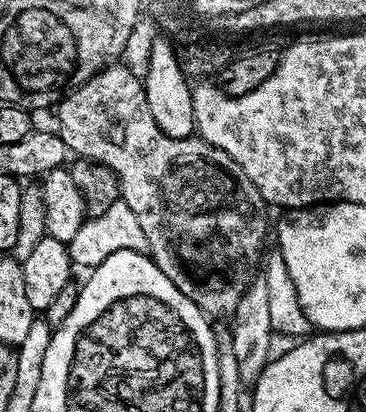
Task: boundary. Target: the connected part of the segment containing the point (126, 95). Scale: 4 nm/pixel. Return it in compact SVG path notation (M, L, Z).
M108 65L103 70L96 73L92 79L87 81L85 85L81 85L72 94L66 95L63 102L58 104L59 111L59 127L57 133L65 141L68 152L72 156L78 157L83 161L100 163L108 167L117 177L119 182L119 193L121 200L125 205L129 205L129 209L136 214L137 221L140 222L141 229L144 230L147 238L147 248L153 262L157 265L157 269L161 269L161 273L165 273L165 277L169 277L169 281L173 281L173 285L177 285L177 289L181 289L181 293L185 293L185 297L189 297L189 301L193 301L193 305L197 305L197 309L201 309L204 315L215 321L223 321L226 317L234 316L238 302L246 293L247 287L253 280L251 270L255 266L257 268L261 263L261 256L264 254L263 242L267 239L267 211L269 212L268 203L263 200L261 193L257 193L257 185L253 185L253 181L249 181L249 177L245 177L245 169L241 169L241 165L237 165L237 161L233 161L233 157L229 157L229 153L225 153L221 149L217 149L213 145L209 145L204 139L192 137L189 139L171 139L165 133L161 133L161 129L157 125L157 121L153 117L153 113L149 109L149 101L147 100L147 87L144 80L134 75L127 67L115 67L119 65Z

